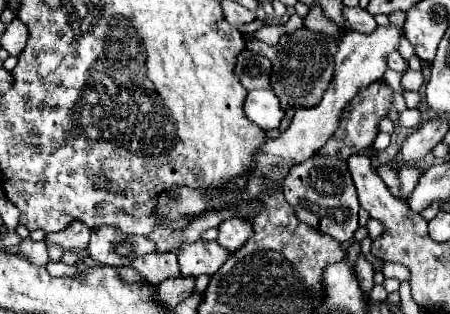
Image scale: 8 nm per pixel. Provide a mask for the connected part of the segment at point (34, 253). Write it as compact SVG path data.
M23 238L19 244L19 252L25 254L33 264L47 264L47 246L43 242L33 242L31 238Z

